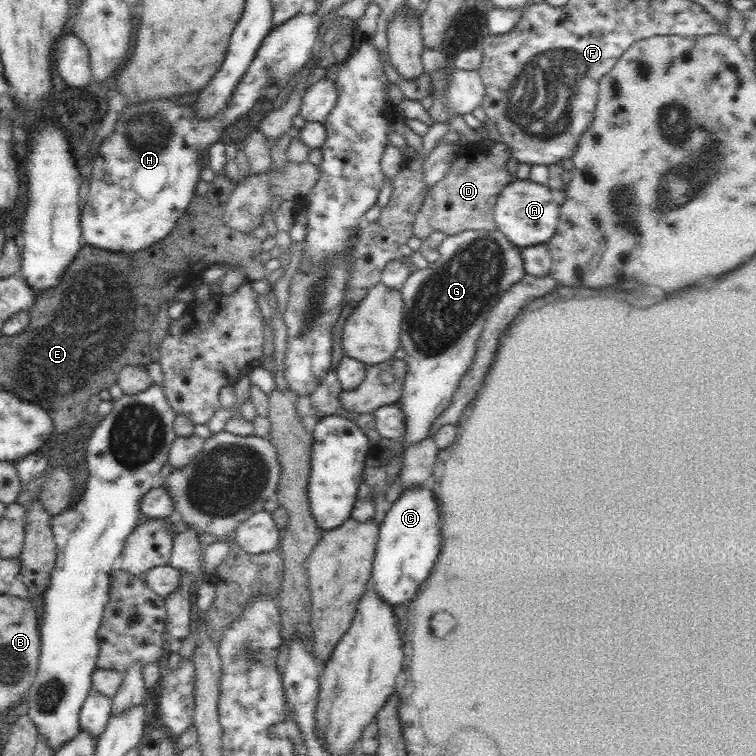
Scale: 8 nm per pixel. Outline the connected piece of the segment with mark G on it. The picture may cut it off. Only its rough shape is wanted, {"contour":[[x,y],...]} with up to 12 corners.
{"contour":[[498,230],[448,235],[411,272],[400,344],[404,450],[472,367],[526,274]]}

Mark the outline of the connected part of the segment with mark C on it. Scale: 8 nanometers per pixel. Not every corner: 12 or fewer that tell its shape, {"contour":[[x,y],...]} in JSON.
{"contour":[[404,489],[379,526],[371,578],[413,602],[440,554],[440,507]]}

